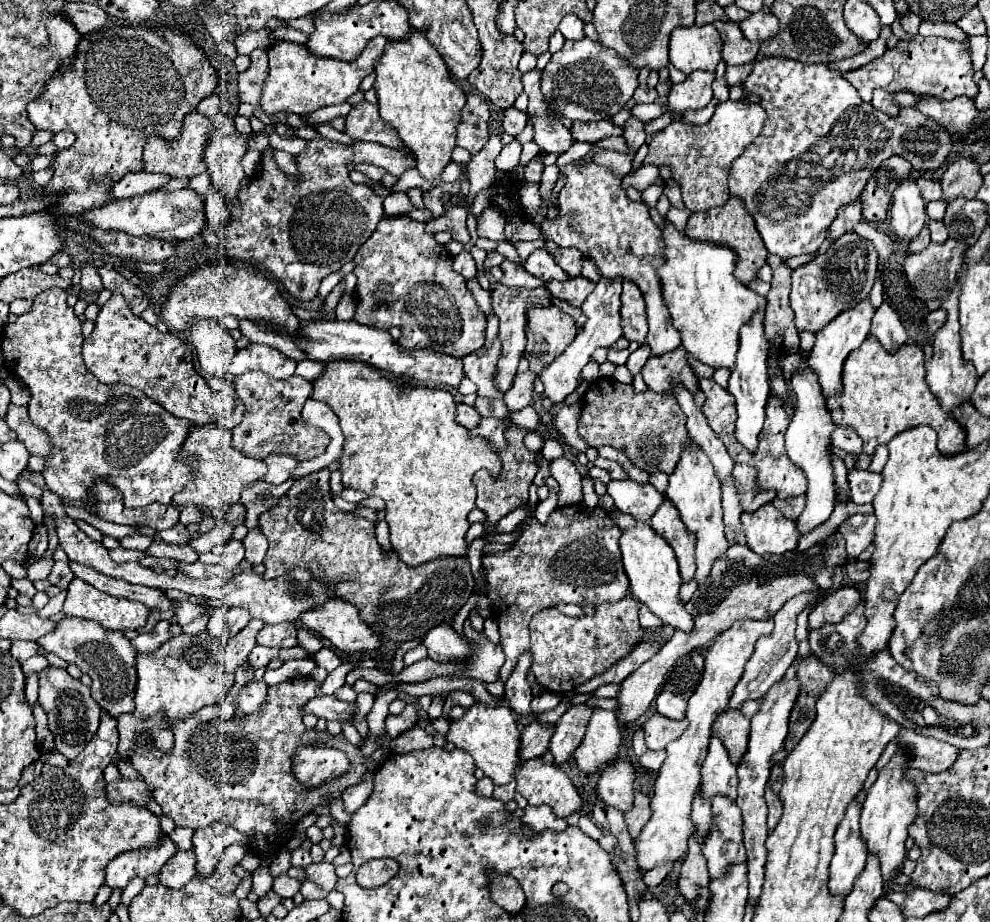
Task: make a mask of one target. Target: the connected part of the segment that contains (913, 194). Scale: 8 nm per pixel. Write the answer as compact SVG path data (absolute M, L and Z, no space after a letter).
M904 180L894 190L894 200L890 206L890 222L896 232L896 236L902 242L912 242L920 230L926 226L926 204L920 196L920 190L910 180Z

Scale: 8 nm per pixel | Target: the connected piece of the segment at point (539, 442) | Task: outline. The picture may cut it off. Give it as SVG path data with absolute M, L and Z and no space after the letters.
M528 432L524 438L525 446L534 452L540 451L544 443L545 439L536 432Z

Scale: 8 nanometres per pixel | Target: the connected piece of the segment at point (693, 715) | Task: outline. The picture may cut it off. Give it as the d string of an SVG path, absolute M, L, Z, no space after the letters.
M768 614L768 620L758 620L758 622L744 620L744 622L738 622L734 628L722 632L716 638L716 642L710 646L710 650L706 654L702 682L696 688L696 692L692 694L692 698L688 700L686 718L690 720L690 726L676 742L670 742L666 746L668 758L664 760L664 764L658 772L656 786L654 786L654 798L650 800L652 816L650 816L646 828L636 838L636 846L638 846L636 862L638 862L640 870L646 872L660 862L678 860L686 852L688 838L694 834L694 828L690 822L692 798L700 784L700 768L702 768L702 762L708 752L712 722L722 710L726 710L728 700L732 698L732 688L738 684L740 676L744 674L744 666L754 652L756 640L762 636L768 636L772 632L772 628L774 628L774 622L772 622L770 614Z

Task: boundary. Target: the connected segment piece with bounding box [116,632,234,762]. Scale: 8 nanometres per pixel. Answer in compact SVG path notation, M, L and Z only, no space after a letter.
M202 632L198 636L180 634L164 642L158 648L158 652L136 658L136 672L138 672L138 684L134 696L136 710L118 716L118 732L120 732L120 744L116 754L118 760L130 762L132 752L140 744L136 738L142 734L148 736L144 744L154 744L154 748L162 752L172 750L174 722L188 720L200 708L208 704L218 704L224 698L224 694L234 684L234 676L224 670L222 662L218 660L218 652L220 652L218 642L214 642L208 636L208 632Z

